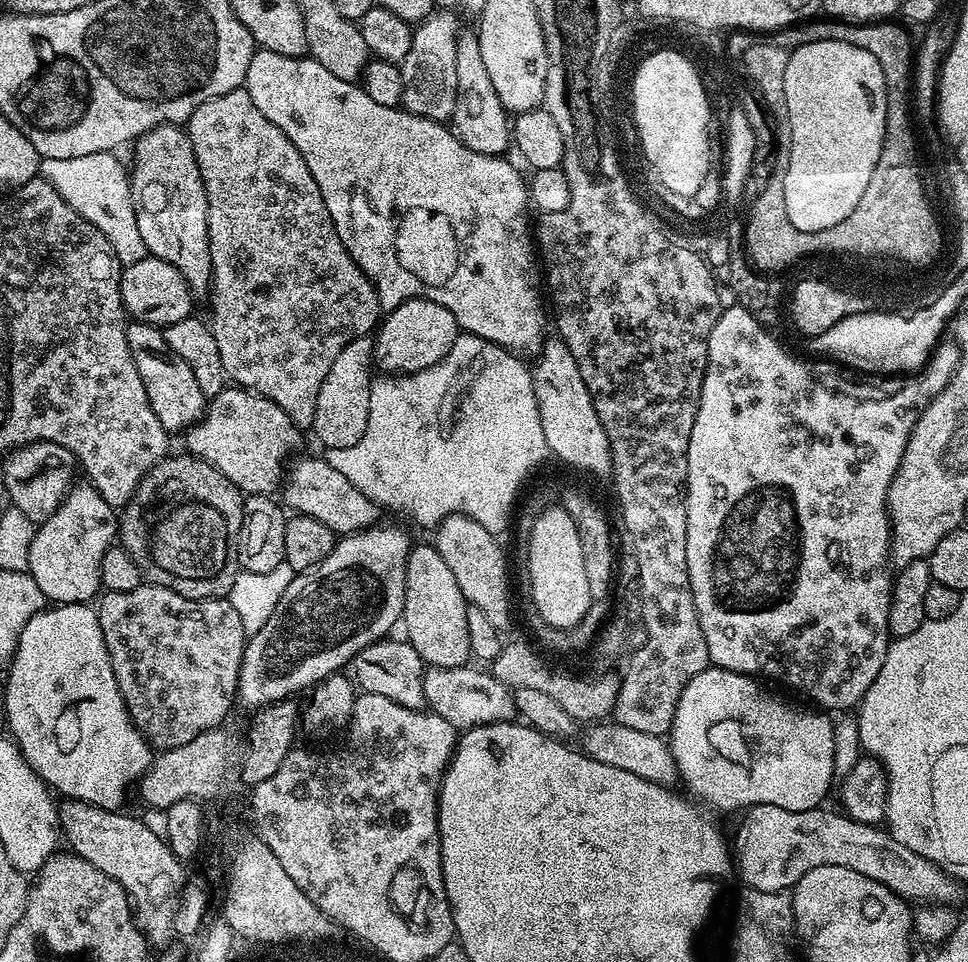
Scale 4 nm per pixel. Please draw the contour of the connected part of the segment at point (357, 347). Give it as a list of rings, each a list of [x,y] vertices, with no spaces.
[[[359,336],[350,342],[334,358],[326,379],[318,392],[318,402],[315,404],[315,422],[313,433],[324,444],[325,449],[346,449],[354,446],[366,432],[366,423],[369,422],[370,390],[374,379],[371,368],[375,361],[375,339]]]

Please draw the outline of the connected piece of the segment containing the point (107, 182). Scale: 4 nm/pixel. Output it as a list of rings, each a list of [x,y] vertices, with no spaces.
[[[112,152],[98,154],[82,154],[82,158],[50,158],[41,159],[39,175],[66,198],[76,212],[86,218],[110,242],[117,261],[127,266],[134,260],[143,260],[146,249],[142,242],[142,234],[138,234],[138,218],[132,205],[132,185],[129,173],[120,165],[120,160]]]

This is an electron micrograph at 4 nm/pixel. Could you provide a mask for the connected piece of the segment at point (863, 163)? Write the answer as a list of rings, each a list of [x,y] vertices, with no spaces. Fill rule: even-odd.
[[[820,41],[810,45],[802,45],[789,55],[786,66],[786,91],[790,93],[790,106],[787,108],[787,118],[790,126],[788,135],[788,162],[786,165],[786,199],[788,201],[788,220],[799,232],[817,232],[820,229],[834,227],[842,222],[858,206],[866,186],[870,186],[870,174],[874,174],[874,166],[878,162],[878,154],[884,145],[884,131],[886,130],[886,110],[888,109],[888,95],[882,78],[882,66],[874,54],[866,54],[858,46],[850,46],[842,41]]]

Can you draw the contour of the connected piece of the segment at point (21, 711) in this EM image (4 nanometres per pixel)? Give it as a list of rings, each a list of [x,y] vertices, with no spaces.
[[[87,603],[82,604],[62,604],[59,606],[48,606],[44,611],[30,618],[25,629],[22,630],[20,640],[17,642],[16,653],[10,664],[7,665],[8,685],[4,688],[4,712],[8,715],[8,728],[11,739],[14,741],[20,753],[28,759],[28,765],[32,767],[44,780],[45,784],[51,786],[61,797],[70,800],[85,800],[95,808],[107,808],[116,810],[121,807],[120,803],[128,796],[128,787],[130,789],[139,781],[154,759],[153,749],[147,740],[136,729],[132,723],[126,702],[118,690],[118,682],[114,678],[114,670],[110,662],[110,654],[106,650],[106,642],[102,638],[102,626],[100,625],[99,615],[95,611],[88,609]]]

